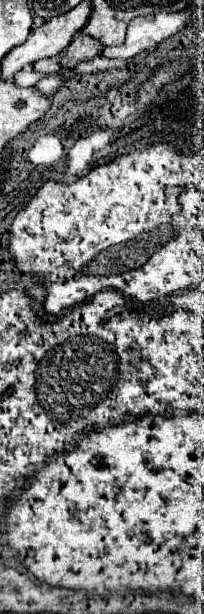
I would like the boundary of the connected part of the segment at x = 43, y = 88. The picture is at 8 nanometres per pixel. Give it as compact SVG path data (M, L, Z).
M51 75L51 77L43 77L43 79L35 85L35 89L41 91L43 95L49 95L49 93L55 93L55 91L59 89L59 85L61 85L61 77L59 77L59 75Z

